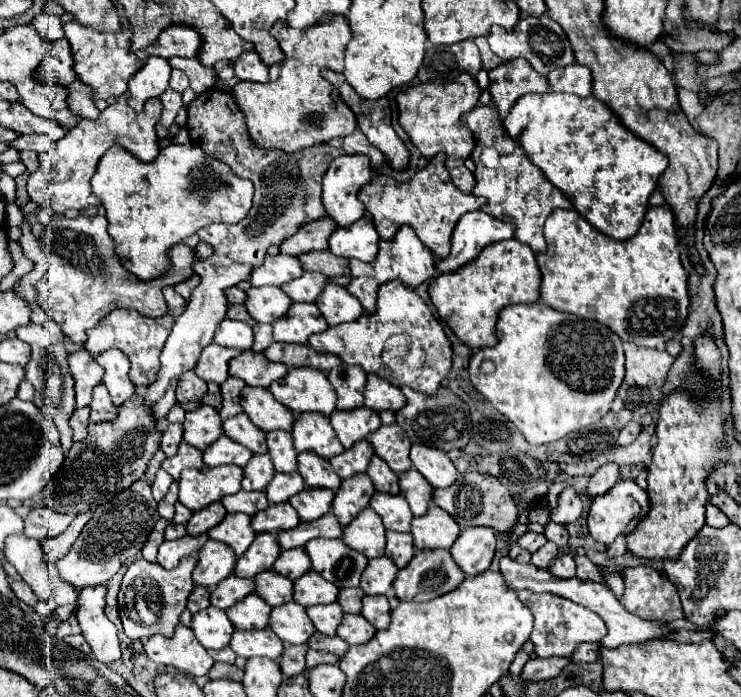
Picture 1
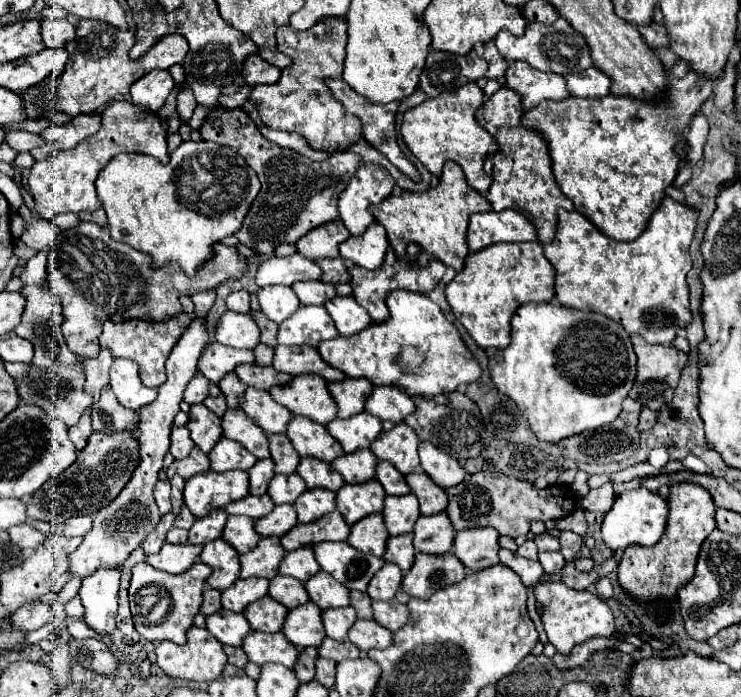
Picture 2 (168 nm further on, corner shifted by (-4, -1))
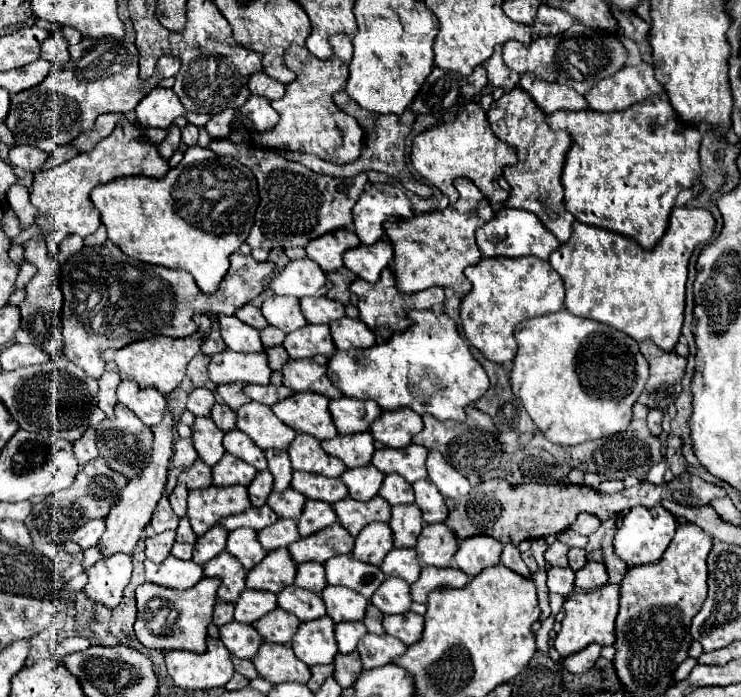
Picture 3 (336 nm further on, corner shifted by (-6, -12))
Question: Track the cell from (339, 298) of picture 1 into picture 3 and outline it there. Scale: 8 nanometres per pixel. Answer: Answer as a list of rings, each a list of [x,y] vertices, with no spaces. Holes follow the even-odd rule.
[[[342,318],[330,324],[334,346],[338,350],[352,350],[352,348],[370,348],[376,344],[374,332],[362,322],[352,318]]]

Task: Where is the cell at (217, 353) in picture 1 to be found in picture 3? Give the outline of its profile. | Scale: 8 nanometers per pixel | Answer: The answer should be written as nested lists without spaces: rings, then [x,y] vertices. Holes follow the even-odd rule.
[[[224,350],[210,360],[210,378],[214,384],[244,382],[244,384],[270,384],[272,370],[266,360],[266,352],[234,352]]]

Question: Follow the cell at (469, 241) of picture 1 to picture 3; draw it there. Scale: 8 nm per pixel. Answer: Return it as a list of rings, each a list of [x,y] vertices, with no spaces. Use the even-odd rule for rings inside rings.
[[[500,208],[490,222],[486,222],[482,228],[476,230],[476,242],[482,256],[486,258],[496,258],[496,256],[520,258],[534,254],[542,260],[548,260],[550,252],[554,252],[560,246],[560,240],[540,220],[536,220],[534,214],[514,208]]]

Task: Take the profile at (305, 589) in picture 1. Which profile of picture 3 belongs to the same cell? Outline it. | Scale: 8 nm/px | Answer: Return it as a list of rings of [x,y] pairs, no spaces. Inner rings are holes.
[[[326,586],[322,592],[326,602],[328,616],[338,622],[356,622],[362,620],[366,614],[366,606],[370,600],[362,598],[358,592],[344,588],[344,586]]]

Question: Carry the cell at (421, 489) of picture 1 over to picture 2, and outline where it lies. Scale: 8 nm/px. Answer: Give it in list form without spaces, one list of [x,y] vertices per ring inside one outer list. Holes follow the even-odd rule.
[[[422,471],[408,473],[406,483],[410,485],[410,491],[418,497],[422,515],[440,513],[446,509],[446,505],[448,505],[446,491],[442,487],[438,487],[426,473],[422,473]]]

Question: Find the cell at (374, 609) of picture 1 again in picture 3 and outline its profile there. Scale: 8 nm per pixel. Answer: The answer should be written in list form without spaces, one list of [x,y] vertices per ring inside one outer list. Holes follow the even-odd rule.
[[[414,612],[384,616],[382,624],[386,628],[386,634],[400,638],[408,646],[416,644],[422,638],[422,632],[424,632],[424,617]]]

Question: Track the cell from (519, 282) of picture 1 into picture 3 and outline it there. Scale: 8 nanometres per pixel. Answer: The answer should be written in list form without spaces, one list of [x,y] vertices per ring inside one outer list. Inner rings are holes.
[[[526,256],[526,258],[482,258],[478,264],[464,270],[466,278],[472,282],[472,292],[462,300],[460,318],[464,326],[464,334],[488,360],[504,364],[516,356],[518,344],[514,338],[514,328],[522,320],[536,318],[542,314],[558,312],[564,308],[564,286],[560,274],[542,258]]]

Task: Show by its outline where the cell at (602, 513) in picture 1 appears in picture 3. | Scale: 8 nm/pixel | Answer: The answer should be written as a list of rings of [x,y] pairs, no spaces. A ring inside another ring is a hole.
[[[636,506],[632,508],[624,518],[622,518],[622,526],[616,532],[614,538],[614,550],[616,554],[628,564],[628,566],[638,566],[638,564],[652,564],[658,562],[664,554],[664,550],[668,548],[668,544],[674,538],[676,532],[676,516],[670,514],[666,508],[656,506],[656,508],[644,508],[644,506]]]

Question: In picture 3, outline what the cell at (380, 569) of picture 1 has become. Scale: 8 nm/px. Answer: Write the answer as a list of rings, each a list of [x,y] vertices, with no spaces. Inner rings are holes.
[[[386,578],[370,602],[384,614],[406,614],[412,606],[410,586],[402,578]]]

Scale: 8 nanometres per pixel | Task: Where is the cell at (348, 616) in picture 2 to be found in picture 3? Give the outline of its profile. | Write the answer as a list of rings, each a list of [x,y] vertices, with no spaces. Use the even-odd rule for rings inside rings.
[[[340,622],[336,626],[336,642],[340,652],[342,654],[354,652],[364,634],[366,634],[366,626],[362,622]]]

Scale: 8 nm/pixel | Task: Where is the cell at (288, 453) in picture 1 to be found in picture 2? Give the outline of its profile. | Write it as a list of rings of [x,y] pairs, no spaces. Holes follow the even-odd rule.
[[[268,435],[270,441],[270,453],[276,463],[274,471],[282,475],[290,475],[296,471],[296,465],[300,461],[296,449],[292,449],[292,443],[288,441],[286,435]]]

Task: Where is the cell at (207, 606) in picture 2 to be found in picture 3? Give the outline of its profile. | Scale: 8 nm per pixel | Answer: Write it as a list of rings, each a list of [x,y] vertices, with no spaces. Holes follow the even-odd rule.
[[[218,602],[214,608],[214,624],[224,626],[234,620],[234,604],[228,602]]]

